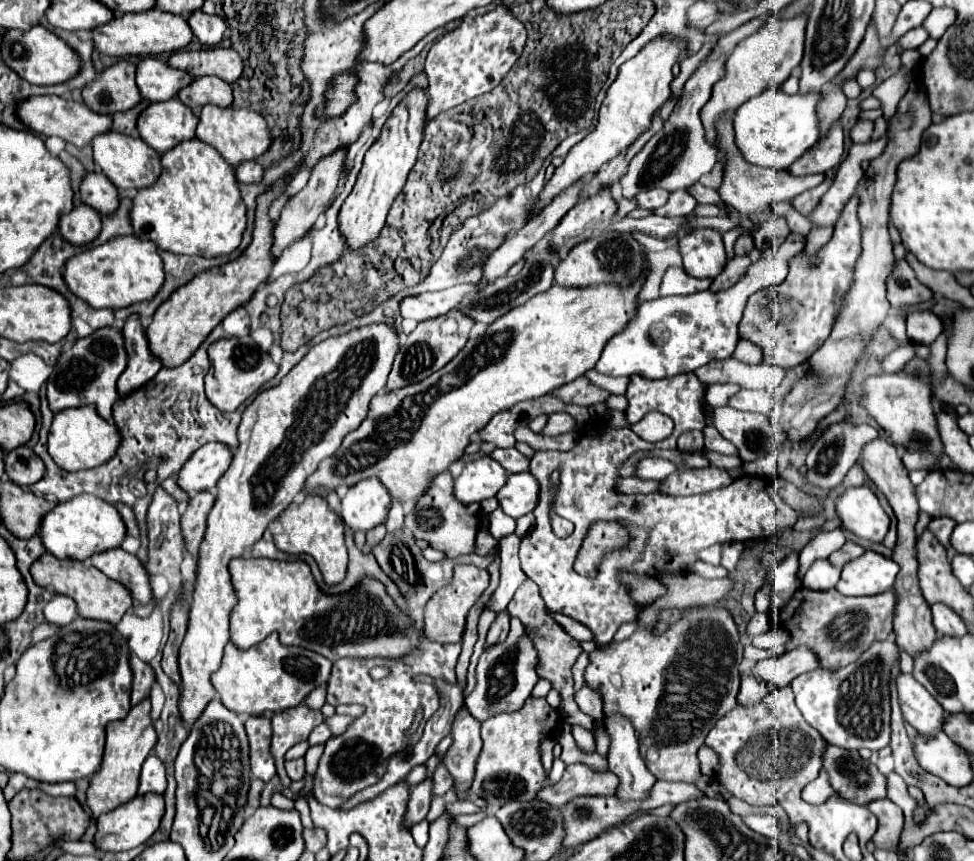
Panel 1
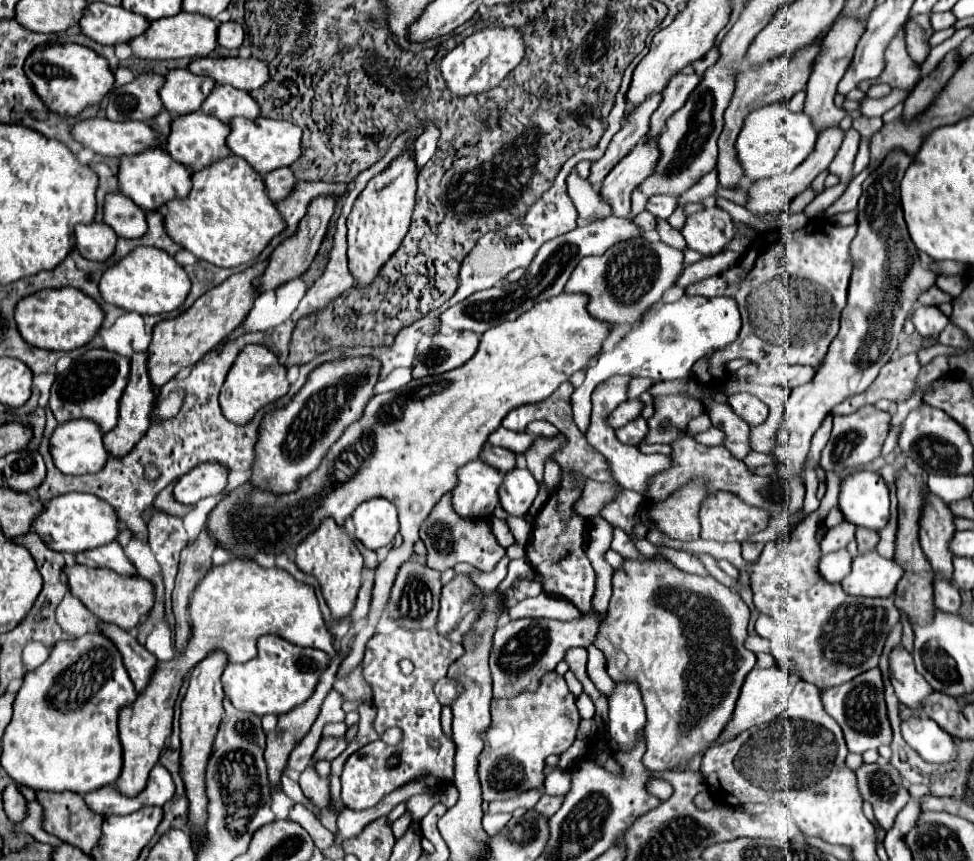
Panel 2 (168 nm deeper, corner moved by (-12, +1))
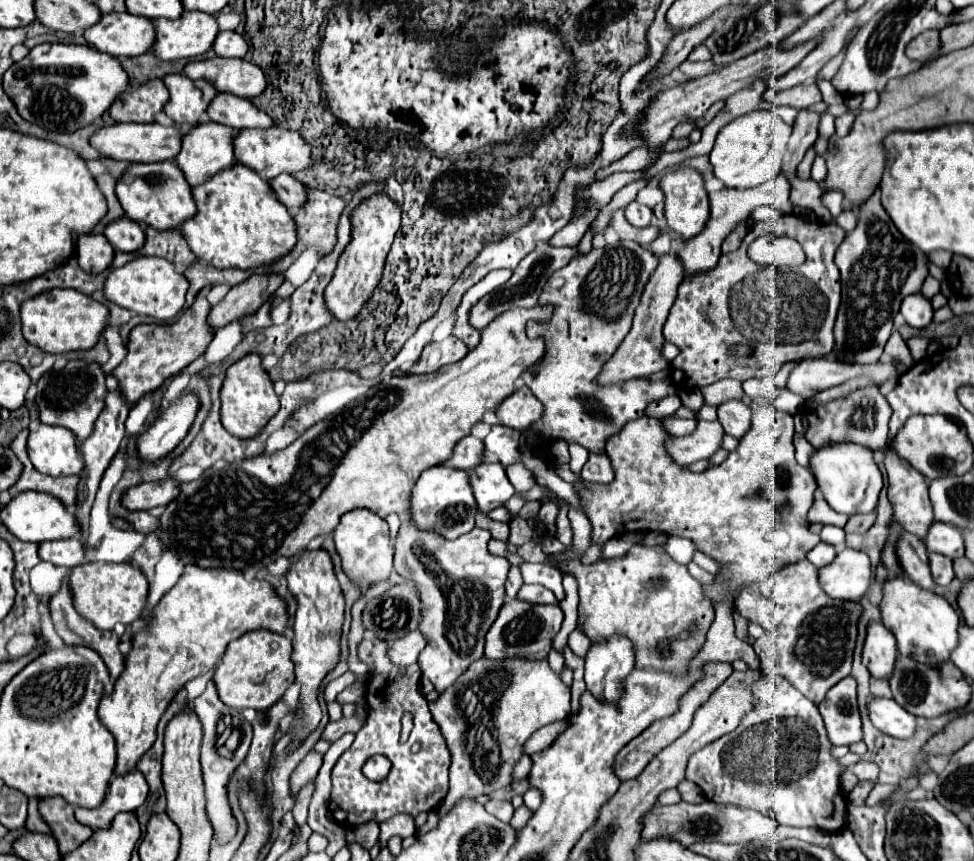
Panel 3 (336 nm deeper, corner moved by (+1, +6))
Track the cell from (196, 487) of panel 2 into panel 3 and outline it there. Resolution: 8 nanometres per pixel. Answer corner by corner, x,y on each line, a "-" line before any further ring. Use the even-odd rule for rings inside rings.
171,479
155,483
139,483
123,493
123,505
127,511
147,511
159,505
167,505
179,495
179,483

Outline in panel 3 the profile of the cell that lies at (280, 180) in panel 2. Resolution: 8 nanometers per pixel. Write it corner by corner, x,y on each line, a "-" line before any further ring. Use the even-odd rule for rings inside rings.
283,173
281,177
275,177
269,183
271,183
271,189
275,191
277,199
287,205
291,215
297,213
297,209
301,209
301,205
305,205
305,201
307,201
307,187
301,181
297,181
295,177

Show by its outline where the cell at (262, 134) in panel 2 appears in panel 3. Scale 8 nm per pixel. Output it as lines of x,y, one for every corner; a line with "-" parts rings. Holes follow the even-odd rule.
273,125
269,129
243,129
233,141
237,161
255,173
259,173
263,179
271,181
281,173
297,173
313,167
313,157
311,157
311,145
291,129
285,129
281,125

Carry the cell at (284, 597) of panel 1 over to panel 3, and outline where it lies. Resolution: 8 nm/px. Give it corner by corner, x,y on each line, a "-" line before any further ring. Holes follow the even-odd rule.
187,565
179,583
165,593
165,597
153,609
151,623
133,635
133,647
125,657
125,669
121,677
115,681
113,693
105,695
99,705
101,723
113,733
117,743
117,775
129,773
139,757
151,749
157,739
157,723
165,713
169,701
173,701
175,693
191,679
213,671
219,657
225,653
227,645
255,629
269,629
275,633
283,633
287,627
287,605
273,591
267,581
247,581
243,573
231,569
199,569
197,565

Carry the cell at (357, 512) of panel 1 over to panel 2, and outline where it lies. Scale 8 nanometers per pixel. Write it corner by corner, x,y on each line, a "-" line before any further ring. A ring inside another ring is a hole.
372,498
362,502
352,514
356,538
370,550
388,546
398,532
396,506
386,498

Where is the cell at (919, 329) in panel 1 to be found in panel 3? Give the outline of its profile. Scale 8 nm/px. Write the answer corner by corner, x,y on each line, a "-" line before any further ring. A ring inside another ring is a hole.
913,293
913,295
905,297
901,303
901,313
903,313
905,321
917,329
923,329
933,321
931,301
927,297
921,297
921,293

